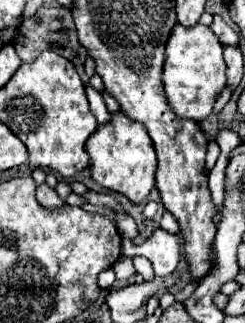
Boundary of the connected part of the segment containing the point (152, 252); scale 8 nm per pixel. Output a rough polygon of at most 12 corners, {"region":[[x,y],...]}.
{"region":[[157,227],[143,245],[122,239],[122,257],[140,255],[155,275],[173,273],[181,237]]}

